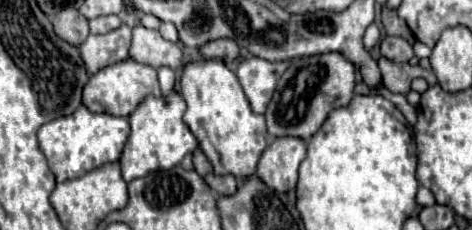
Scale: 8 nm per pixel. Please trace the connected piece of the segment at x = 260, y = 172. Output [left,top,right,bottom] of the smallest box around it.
[256,139,306,191]

